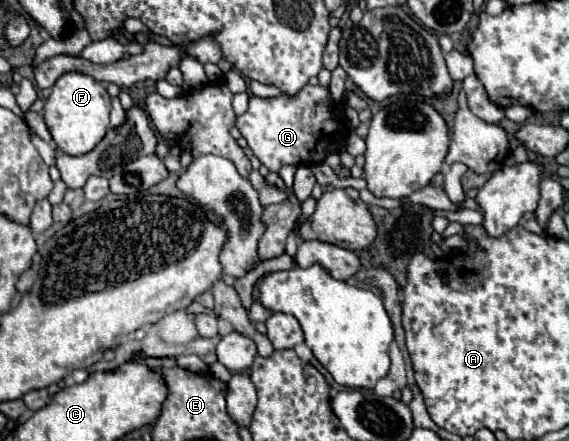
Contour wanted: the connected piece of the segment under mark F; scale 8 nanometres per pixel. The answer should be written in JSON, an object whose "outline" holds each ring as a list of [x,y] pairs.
{"outline":[[[65,73],[57,79],[51,89],[51,95],[45,101],[45,123],[53,135],[57,147],[67,155],[89,153],[103,137],[109,127],[111,97],[107,89],[85,73]]]}

